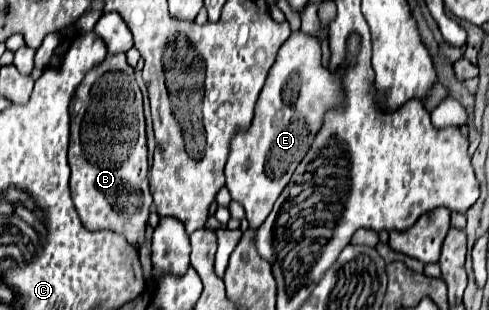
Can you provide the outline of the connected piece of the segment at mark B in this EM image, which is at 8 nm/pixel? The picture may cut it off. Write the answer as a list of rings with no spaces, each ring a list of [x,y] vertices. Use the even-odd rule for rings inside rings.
[[[109,54],[79,84],[71,100],[71,198],[87,230],[113,230],[141,248],[151,212],[143,98],[125,54]]]

